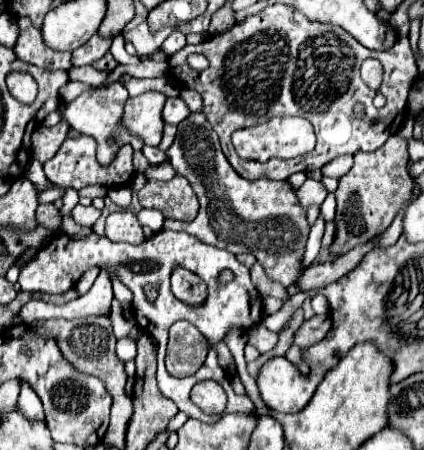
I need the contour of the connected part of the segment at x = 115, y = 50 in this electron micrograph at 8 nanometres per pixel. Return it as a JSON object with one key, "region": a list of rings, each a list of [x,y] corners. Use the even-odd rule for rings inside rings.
{"region":[[[119,34],[119,36],[115,36],[115,38],[113,38],[111,54],[113,54],[113,58],[115,58],[119,64],[139,64],[139,62],[141,62],[137,56],[131,56],[131,54],[125,50],[123,34]]]}

